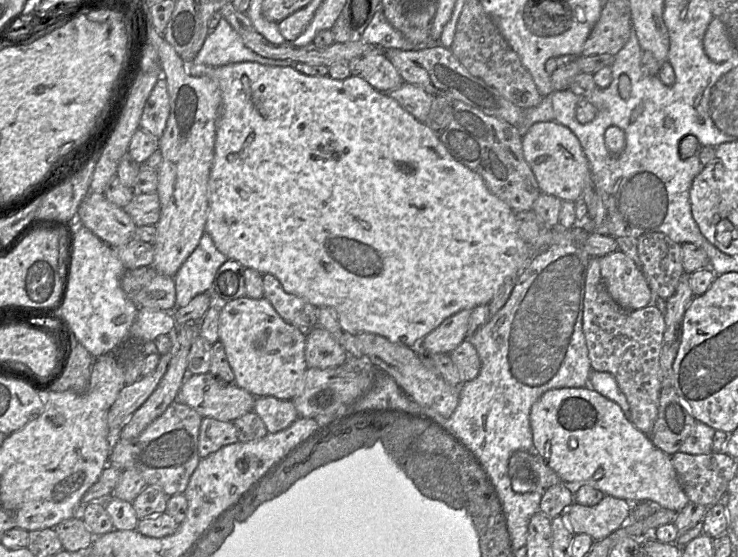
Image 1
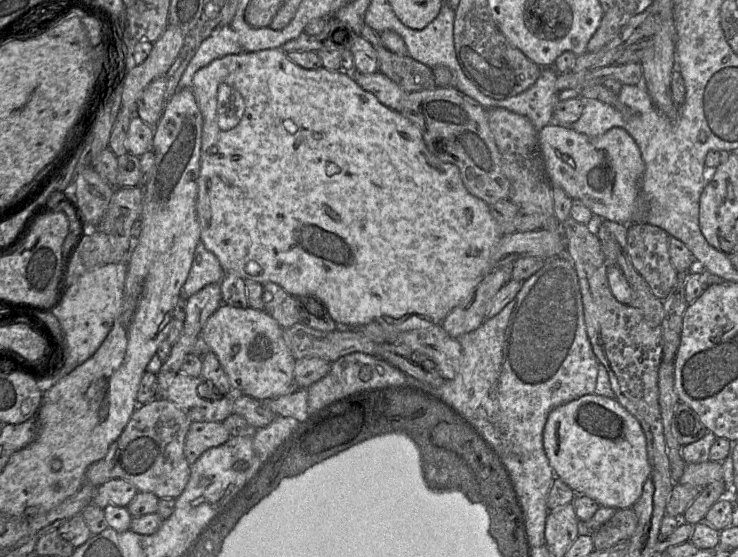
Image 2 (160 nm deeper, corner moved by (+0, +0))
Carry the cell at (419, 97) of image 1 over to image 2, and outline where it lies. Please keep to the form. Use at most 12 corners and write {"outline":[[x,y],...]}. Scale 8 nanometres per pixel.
{"outline":[[353,71],[361,88],[402,110],[409,93],[379,71]]}

